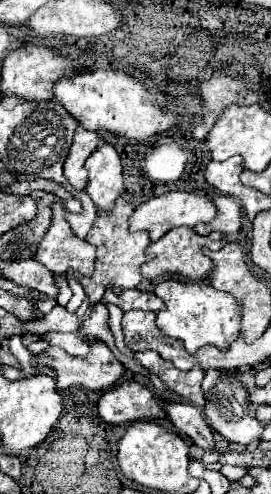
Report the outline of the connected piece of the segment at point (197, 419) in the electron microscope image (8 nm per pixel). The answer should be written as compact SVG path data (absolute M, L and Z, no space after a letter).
M168 402L164 410L178 432L190 436L202 450L214 450L212 428L206 424L202 412L196 406L188 402Z

